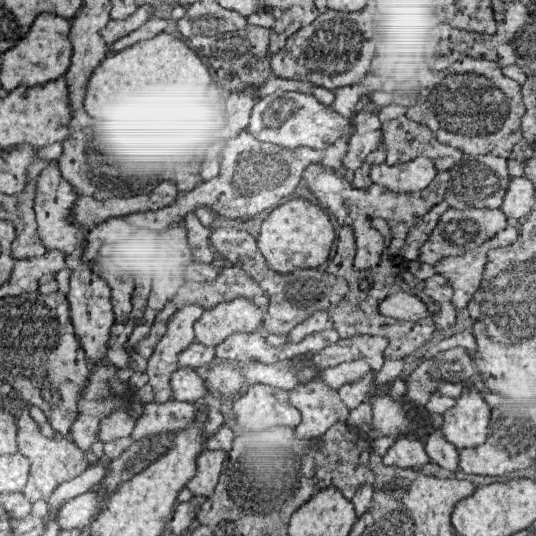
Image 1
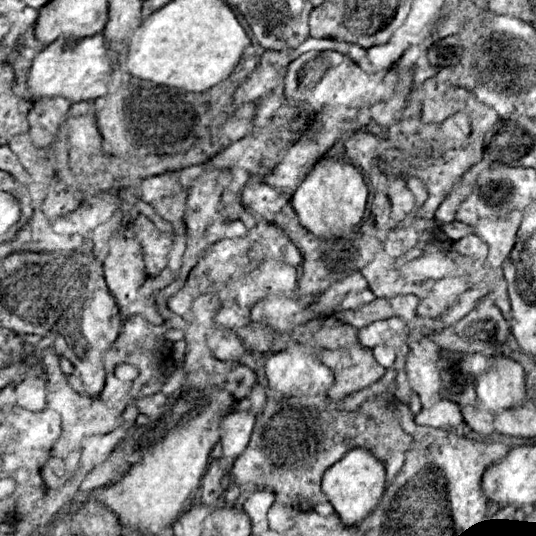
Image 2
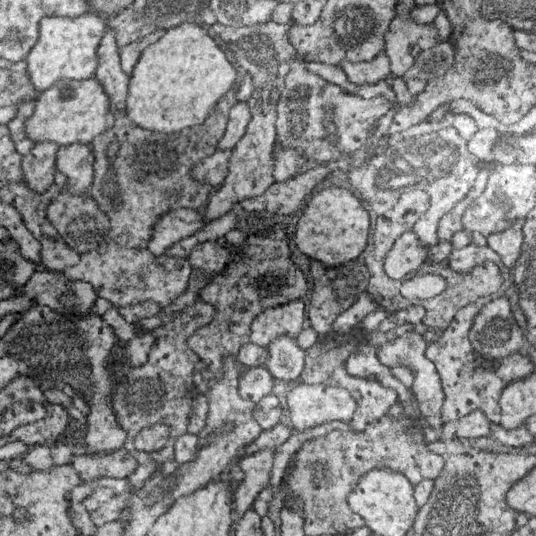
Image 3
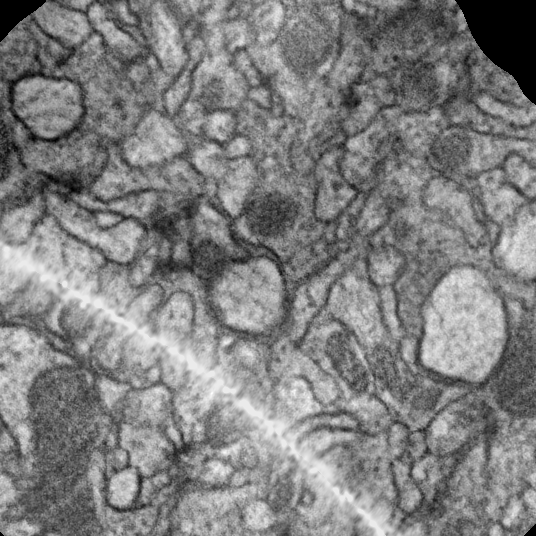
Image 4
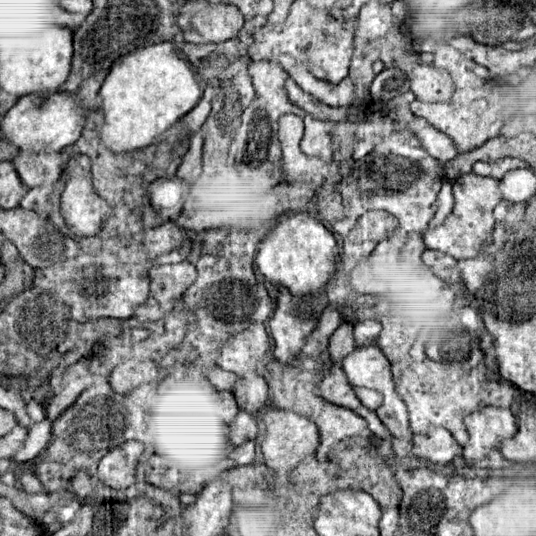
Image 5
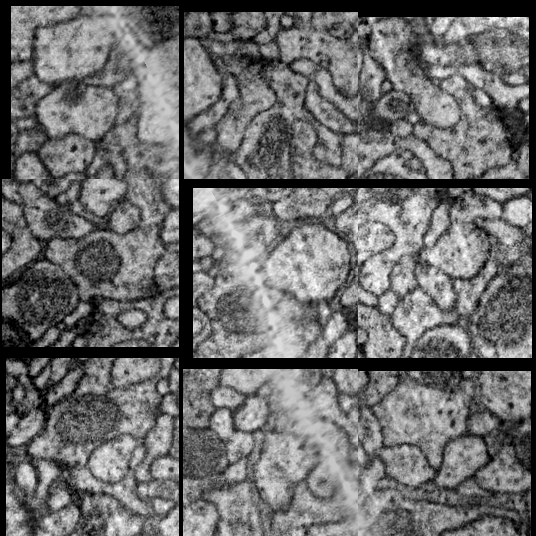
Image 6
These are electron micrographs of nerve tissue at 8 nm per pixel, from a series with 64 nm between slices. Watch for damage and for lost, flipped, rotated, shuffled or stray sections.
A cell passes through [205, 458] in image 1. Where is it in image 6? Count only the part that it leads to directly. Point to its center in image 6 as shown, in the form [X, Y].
[193, 530]

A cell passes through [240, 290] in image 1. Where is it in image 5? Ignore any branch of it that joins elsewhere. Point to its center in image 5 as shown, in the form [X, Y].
[228, 298]

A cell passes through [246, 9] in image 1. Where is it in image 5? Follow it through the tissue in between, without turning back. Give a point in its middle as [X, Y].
[263, 3]

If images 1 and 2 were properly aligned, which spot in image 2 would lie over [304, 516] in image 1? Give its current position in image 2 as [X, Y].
[336, 474]

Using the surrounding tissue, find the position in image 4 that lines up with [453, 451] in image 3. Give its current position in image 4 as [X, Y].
[24, 188]

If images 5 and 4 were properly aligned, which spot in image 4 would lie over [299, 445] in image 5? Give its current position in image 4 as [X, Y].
[132, 139]

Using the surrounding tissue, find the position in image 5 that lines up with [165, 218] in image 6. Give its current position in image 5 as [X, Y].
[155, 232]

